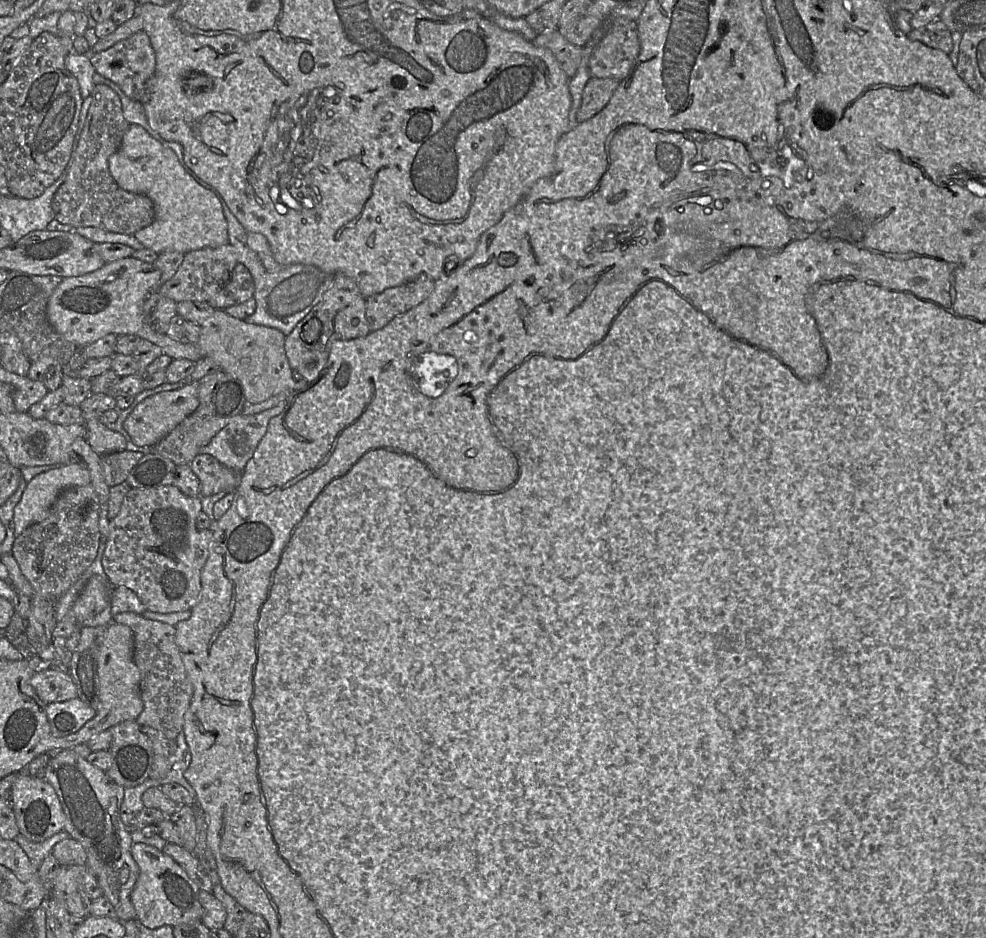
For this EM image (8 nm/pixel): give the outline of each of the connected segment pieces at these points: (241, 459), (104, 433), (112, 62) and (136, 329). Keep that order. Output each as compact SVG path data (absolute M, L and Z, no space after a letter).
M282 400L261 413L234 416L208 445L200 448L200 454L209 454L226 467L243 473L267 431L269 420L280 414L285 406L286 401Z
M91 393L79 406L85 419L86 441L99 456L122 452L126 450L125 437L109 429L97 417L96 403L99 396L102 395Z
M143 30L120 40L105 51L90 54L90 61L98 74L117 84L130 99L143 101L156 65L155 51Z
M132 256L105 263L101 268L81 276L63 278L48 300L48 320L58 334L77 347L85 347L108 334L117 336L132 334L157 345L163 354L172 360L184 358L197 362L203 356L195 344L187 341L175 341L166 333L156 332L145 321L143 305L149 294L159 289L160 278L161 272L155 265Z

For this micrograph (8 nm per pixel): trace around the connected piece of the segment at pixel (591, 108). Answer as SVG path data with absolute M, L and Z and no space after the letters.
M593 78L587 82L582 92L582 101L577 112L578 123L592 118L609 102L620 81L611 78Z

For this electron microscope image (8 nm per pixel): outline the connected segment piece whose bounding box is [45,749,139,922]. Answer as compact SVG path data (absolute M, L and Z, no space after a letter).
M73 749L51 754L45 779L54 788L65 814L64 830L84 847L88 871L96 877L104 897L115 908L118 919L121 922L135 920L137 913L130 895L137 882L139 868L131 854L131 833L119 815L125 789Z

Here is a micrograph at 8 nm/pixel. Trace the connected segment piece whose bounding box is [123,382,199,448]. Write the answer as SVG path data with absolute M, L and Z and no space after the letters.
M198 382L186 383L180 389L157 393L144 399L129 414L123 427L135 445L153 448L198 406Z

